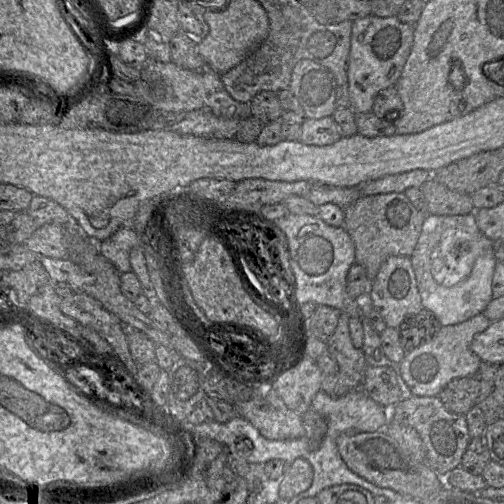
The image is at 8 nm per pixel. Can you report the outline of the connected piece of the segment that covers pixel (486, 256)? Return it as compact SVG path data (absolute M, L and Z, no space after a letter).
M473 213L467 215L425 214L422 230L410 259L422 306L432 311L442 326L459 324L477 314L483 314L484 309L493 299L492 278L497 264L493 241L479 230Z

